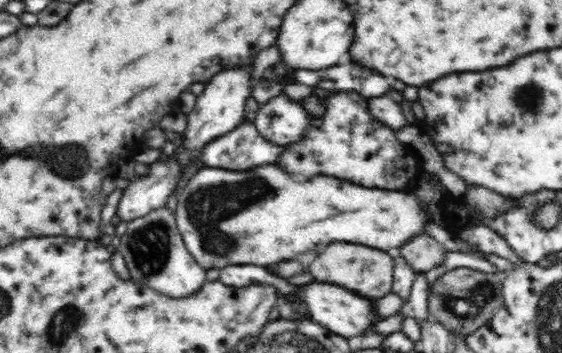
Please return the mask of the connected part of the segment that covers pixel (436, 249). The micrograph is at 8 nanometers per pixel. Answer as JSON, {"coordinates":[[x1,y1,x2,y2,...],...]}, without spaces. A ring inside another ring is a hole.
{"coordinates":[[427,234,415,236,411,241,403,244,398,251,406,262,421,274,438,268,444,262,447,253,441,243]]}

